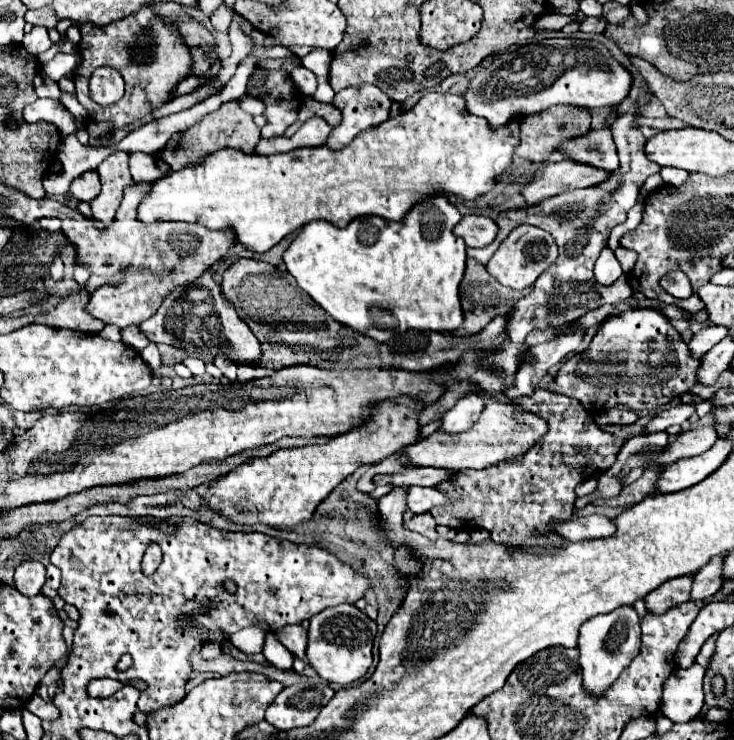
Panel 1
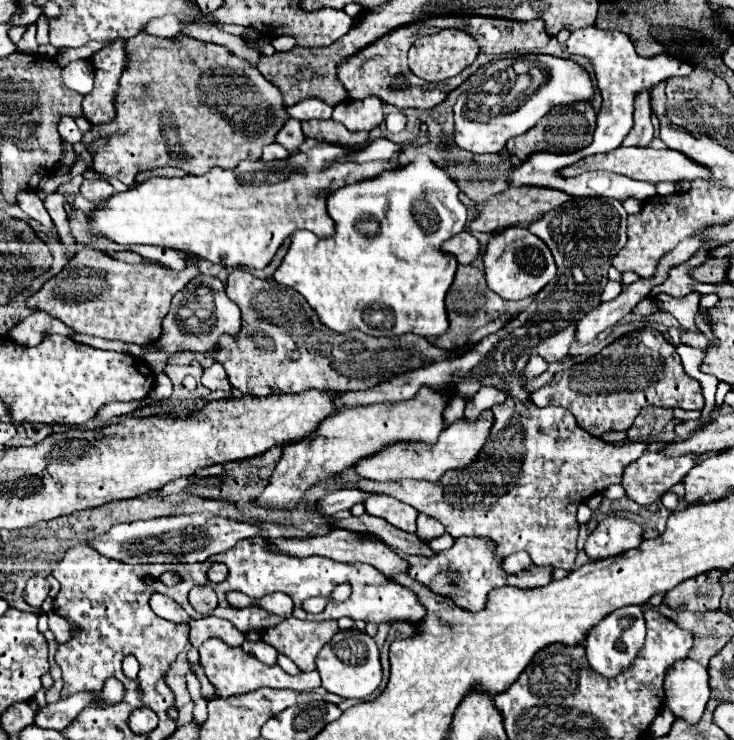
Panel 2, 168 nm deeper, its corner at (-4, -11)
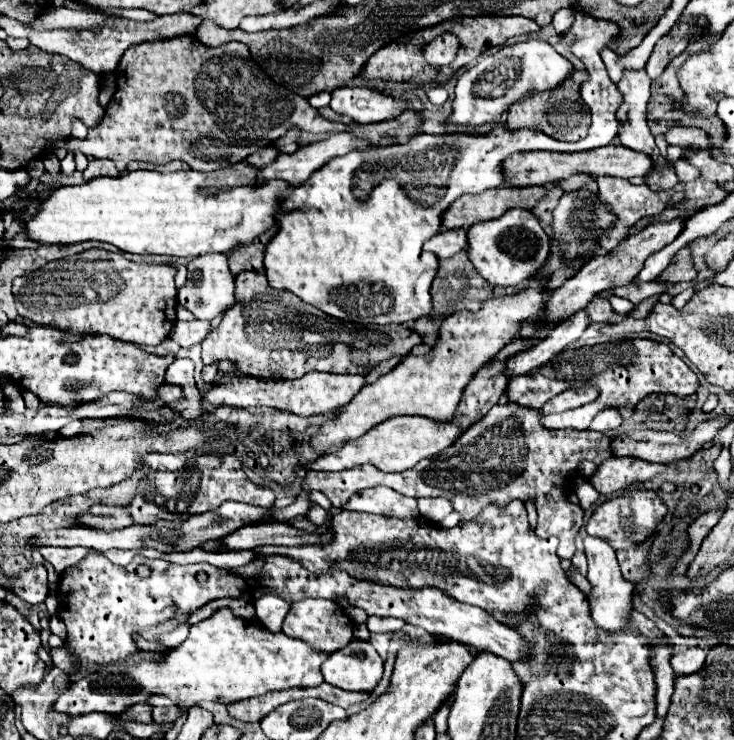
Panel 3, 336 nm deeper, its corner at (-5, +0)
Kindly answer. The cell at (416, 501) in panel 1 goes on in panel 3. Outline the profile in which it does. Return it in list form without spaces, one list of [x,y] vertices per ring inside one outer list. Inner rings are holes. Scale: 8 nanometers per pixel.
[[[375,486],[371,490],[363,490],[347,504],[343,504],[343,510],[355,510],[355,512],[367,512],[367,514],[385,514],[395,518],[413,518],[419,516],[417,500],[407,498],[391,488]]]

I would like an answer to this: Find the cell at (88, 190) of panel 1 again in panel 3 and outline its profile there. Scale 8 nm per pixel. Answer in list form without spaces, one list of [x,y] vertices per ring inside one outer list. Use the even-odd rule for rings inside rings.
[[[91,160],[87,170],[83,172],[85,180],[91,180],[95,176],[119,176],[121,172],[115,168],[115,164],[111,164],[111,160]]]

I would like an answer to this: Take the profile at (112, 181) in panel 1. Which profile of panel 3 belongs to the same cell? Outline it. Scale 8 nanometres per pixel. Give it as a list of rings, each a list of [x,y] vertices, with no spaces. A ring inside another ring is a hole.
[[[177,36],[157,42],[135,44],[123,54],[119,66],[115,68],[115,78],[117,78],[117,90],[99,126],[91,128],[85,140],[67,138],[53,142],[53,148],[65,148],[69,152],[79,150],[85,156],[93,158],[109,158],[115,162],[119,172],[125,172],[125,166],[131,160],[147,160],[153,164],[183,160],[191,166],[191,170],[213,172],[245,160],[251,152],[269,146],[291,128],[299,128],[301,132],[347,132],[361,140],[371,140],[373,144],[379,144],[383,136],[407,142],[411,134],[419,130],[421,124],[425,122],[425,116],[419,110],[409,110],[395,120],[381,124],[367,124],[367,126],[361,126],[357,122],[341,124],[325,120],[315,108],[309,106],[307,98],[297,96],[295,92],[275,84],[251,58],[247,46],[239,42],[229,42],[219,48],[209,48],[201,44],[195,36]]]

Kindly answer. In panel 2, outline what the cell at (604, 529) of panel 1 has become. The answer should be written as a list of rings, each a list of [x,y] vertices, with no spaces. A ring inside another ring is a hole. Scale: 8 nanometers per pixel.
[[[606,517],[588,535],[584,553],[590,559],[606,559],[606,557],[620,555],[632,547],[638,547],[640,541],[642,541],[640,525],[620,517]]]

